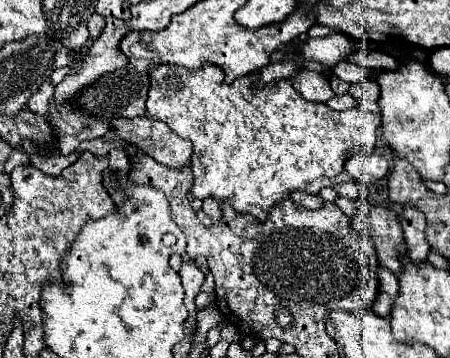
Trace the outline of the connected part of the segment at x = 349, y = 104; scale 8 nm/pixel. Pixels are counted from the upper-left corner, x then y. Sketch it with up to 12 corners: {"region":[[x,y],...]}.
{"region":[[350,93],[328,99],[328,107],[336,111],[356,105]]}

